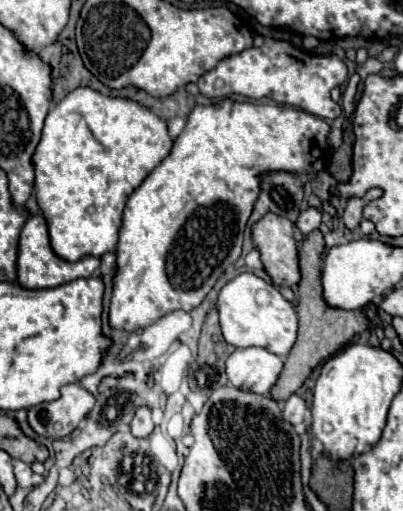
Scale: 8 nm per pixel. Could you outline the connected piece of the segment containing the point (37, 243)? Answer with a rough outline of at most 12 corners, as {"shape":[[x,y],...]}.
{"shape":[[43,215],[27,219],[17,251],[17,283],[51,289],[99,269],[75,263],[49,245]]}

